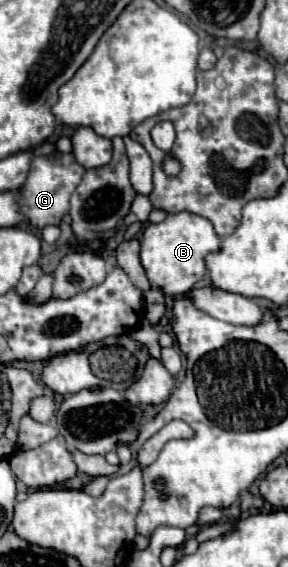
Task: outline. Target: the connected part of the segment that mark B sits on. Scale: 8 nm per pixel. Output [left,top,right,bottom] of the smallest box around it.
[141,211,221,295]

